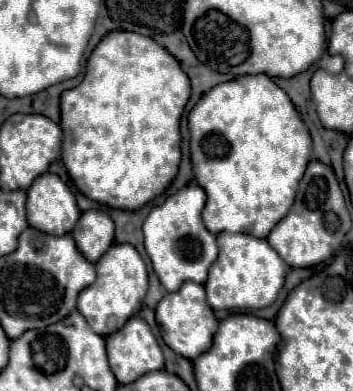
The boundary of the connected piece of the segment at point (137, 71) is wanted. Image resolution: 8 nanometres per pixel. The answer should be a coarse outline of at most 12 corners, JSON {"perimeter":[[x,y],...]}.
{"perimeter":[[110,31],[60,97],[61,160],[140,209],[178,173],[190,81]]}

